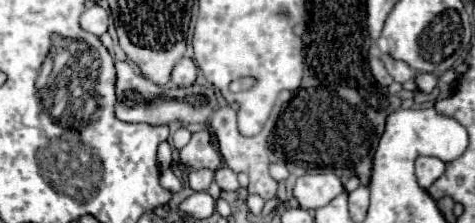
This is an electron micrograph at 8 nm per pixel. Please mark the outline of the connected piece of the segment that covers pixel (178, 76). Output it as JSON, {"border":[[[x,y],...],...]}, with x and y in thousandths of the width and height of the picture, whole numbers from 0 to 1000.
{"border":[[[385,260],[373,278],[373,296],[364,305],[364,332],[360,332],[360,359],[373,377],[373,386],[402,386],[415,350],[415,296],[406,269],[398,260]]]}

